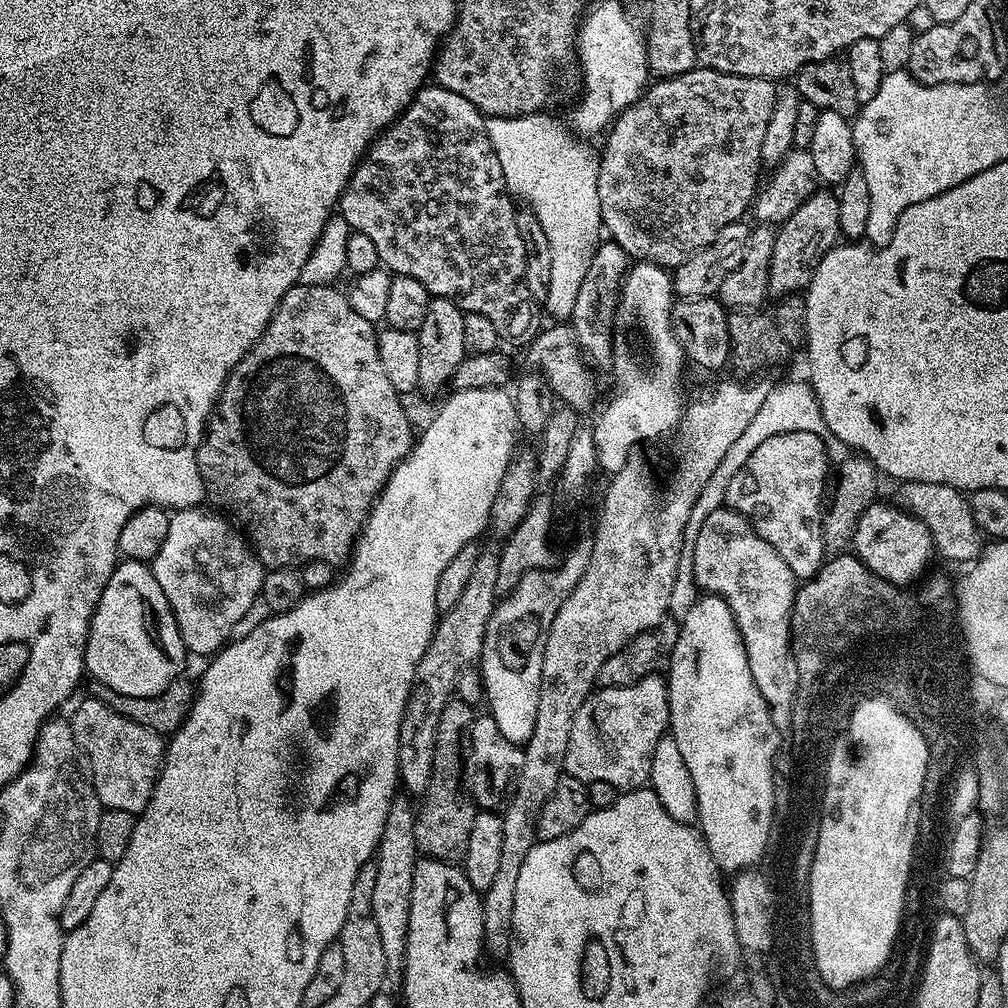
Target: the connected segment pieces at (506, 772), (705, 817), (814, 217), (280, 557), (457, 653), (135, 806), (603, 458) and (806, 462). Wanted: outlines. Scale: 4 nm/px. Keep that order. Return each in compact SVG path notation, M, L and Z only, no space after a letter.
M490 714L483 715L473 719L472 729L468 732L463 781L467 795L477 809L496 810L509 799L513 791L516 777L522 770L524 750L521 745L510 743L502 730L498 730L498 722L494 722Z
M704 594L699 597L699 600L696 601L690 612L679 623L676 633L676 644L672 647L670 659L672 661L668 664L668 672L666 671L668 705L672 711L670 717L670 735L673 740L678 742L678 750L686 762L686 768L690 770L690 776L694 778L696 815L698 817L700 835L708 843L708 849L716 865L725 873L734 874L736 864L748 864L754 857L760 856L760 847L762 847L760 837L764 835L765 817L768 815L768 811L770 811L770 803L772 802L770 794L773 792L772 784L768 784L768 759L774 758L779 753L780 733L774 726L766 698L762 698L762 694L754 682L754 674L750 672L750 662L746 656L744 639L738 630L734 614L723 596L719 594Z
M817 190L775 229L774 254L770 258L768 291L773 297L783 298L800 294L814 278L818 262L824 253L835 248L841 239L838 226L838 195L832 190Z
M297 282L282 297L256 345L236 363L235 370L228 375L224 389L221 390L216 406L208 418L208 427L203 440L200 441L200 449L196 451L198 474L202 474L205 497L209 501L213 500L217 504L213 505L221 513L227 514L239 525L243 535L250 541L256 557L268 570L291 568L297 562L306 560L330 562L333 566L343 565L352 555L352 546L368 521L368 513L372 511L376 497L386 486L392 471L412 451L414 443L412 424L408 421L408 412L404 409L403 402L400 401L403 400L401 393L396 392L394 386L390 386L390 378L386 378L386 370L382 367L382 358L378 358L377 325L362 318L362 314L358 314L358 310L350 306L347 295L336 289L337 287L327 284L310 286Z
M481 551L474 562L474 574L470 574L470 582L466 582L466 590L462 590L462 598L450 610L443 613L436 621L436 632L432 636L430 646L426 646L426 654L422 654L422 662L418 662L418 670L414 674L412 693L402 718L400 727L400 760L399 783L416 798L423 797L429 781L432 780L432 759L434 758L434 742L438 734L438 720L448 701L453 699L458 688L461 672L475 665L482 654L482 642L486 634L486 626L498 603L495 590L498 579L499 555L495 551Z
M87 699L77 706L70 723L74 738L92 768L92 785L101 805L105 809L139 814L150 802L160 767L164 765L165 737L146 726L138 726L138 722L118 714L101 700Z
M636 262L629 267L620 286L619 300L616 306L615 323L612 329L613 356L612 397L608 405L600 412L600 417L591 425L596 463L608 474L615 474L633 455L635 444L643 440L652 440L662 432L671 433L686 411L684 404L684 364L686 357L678 338L672 329L672 306L674 289L669 269L659 264Z
M786 432L762 443L729 482L727 507L747 516L755 530L790 566L797 581L811 580L826 563L820 513L830 475L825 437L818 432Z

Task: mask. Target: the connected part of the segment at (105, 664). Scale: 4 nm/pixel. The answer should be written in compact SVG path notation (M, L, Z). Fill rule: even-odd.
M121 559L92 615L84 651L87 675L123 696L150 698L162 694L183 673L184 656L186 649L178 622L151 567L143 560Z

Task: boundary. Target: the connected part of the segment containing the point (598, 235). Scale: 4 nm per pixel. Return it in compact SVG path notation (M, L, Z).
M533 114L513 118L510 116L489 116L484 121L486 134L490 134L490 142L498 154L498 162L502 162L502 174L506 178L509 193L517 201L525 200L527 207L542 222L542 230L550 241L550 286L546 290L546 298L542 302L556 322L568 322L574 311L578 290L581 289L587 268L591 265L594 249L602 240L600 207L598 206L598 166L597 153L583 139L577 138L567 127L555 124L548 114Z

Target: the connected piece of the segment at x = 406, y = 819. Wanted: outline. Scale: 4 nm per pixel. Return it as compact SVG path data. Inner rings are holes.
M393 799L386 814L386 826L382 830L382 838L374 857L376 877L372 913L374 922L378 922L378 934L382 937L382 954L386 954L386 984L389 989L399 989L404 983L406 934L410 926L410 890L414 886L414 870L418 859L414 808L400 799Z

